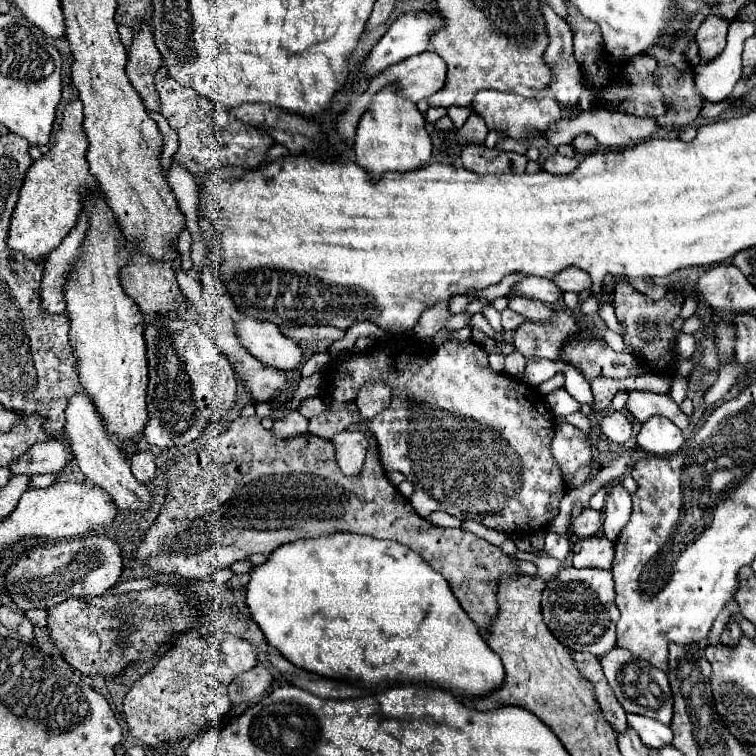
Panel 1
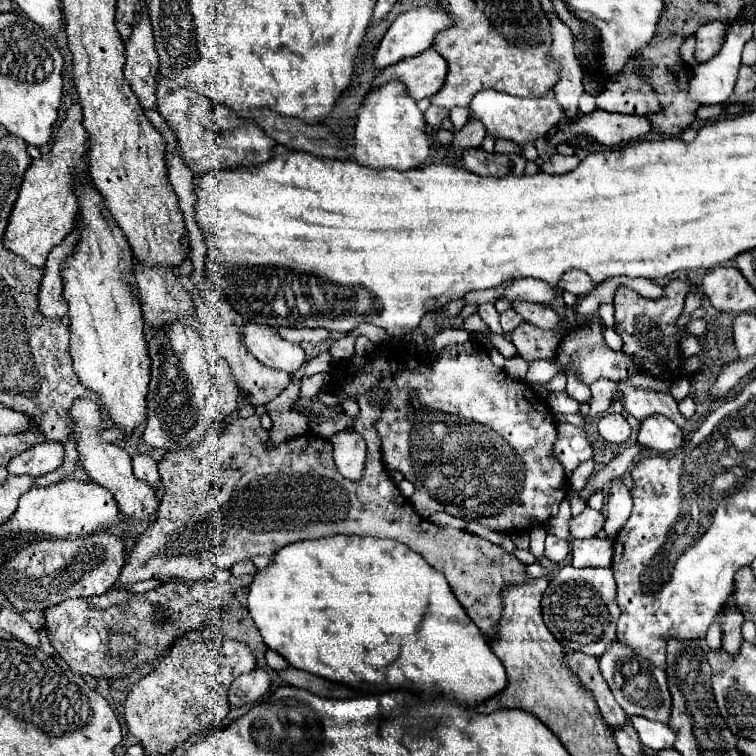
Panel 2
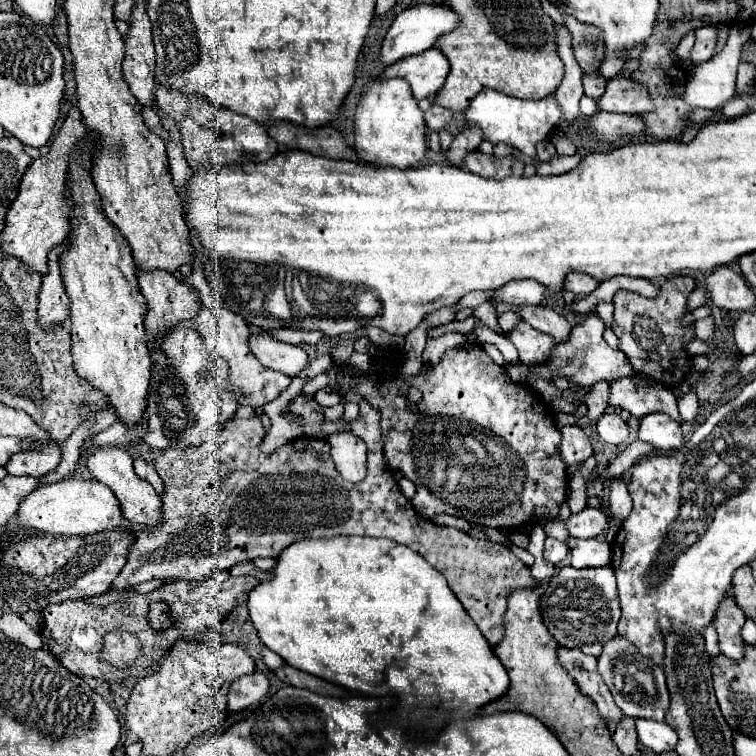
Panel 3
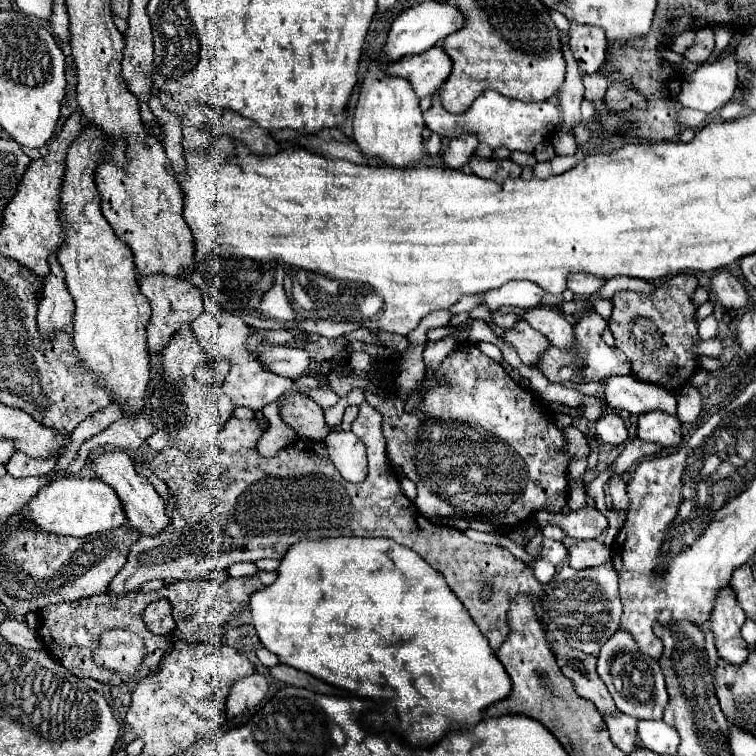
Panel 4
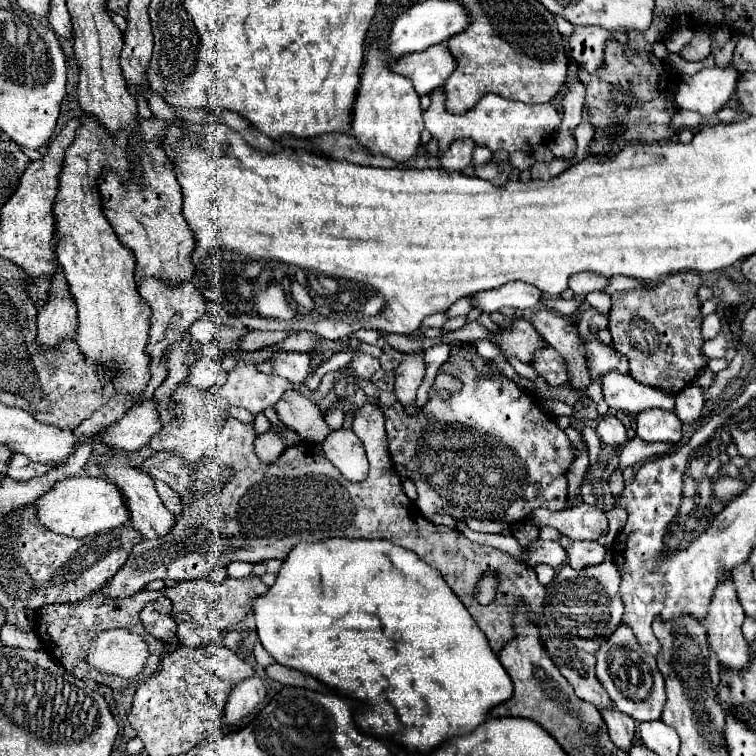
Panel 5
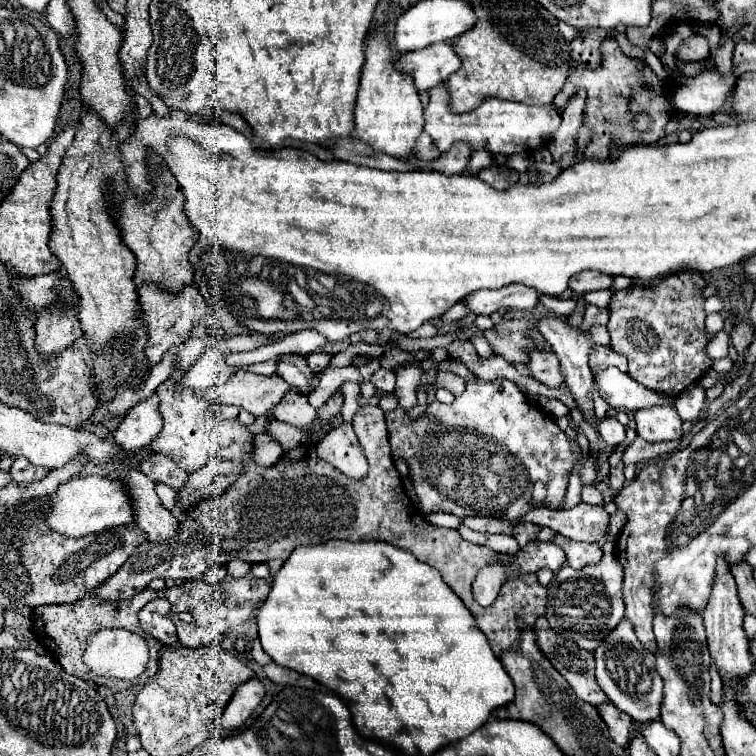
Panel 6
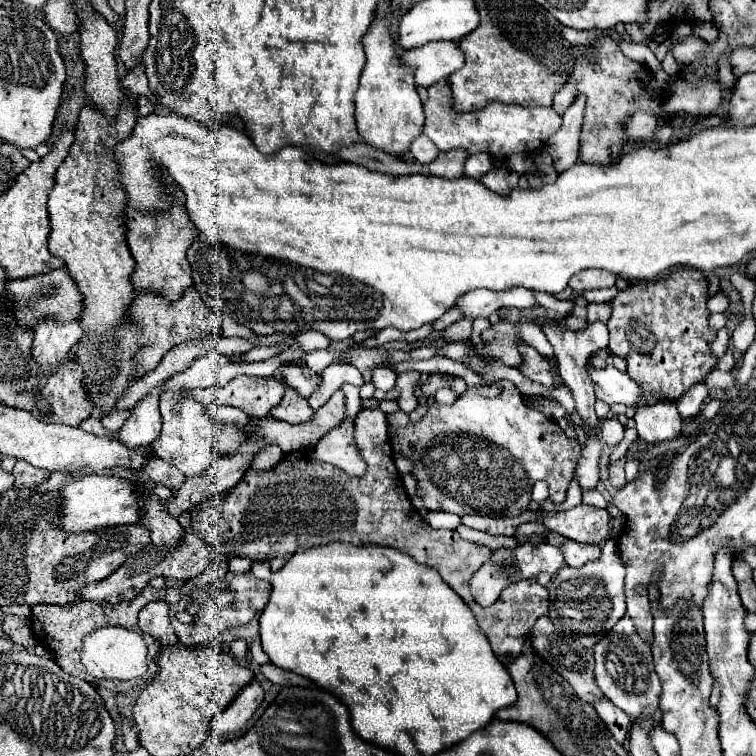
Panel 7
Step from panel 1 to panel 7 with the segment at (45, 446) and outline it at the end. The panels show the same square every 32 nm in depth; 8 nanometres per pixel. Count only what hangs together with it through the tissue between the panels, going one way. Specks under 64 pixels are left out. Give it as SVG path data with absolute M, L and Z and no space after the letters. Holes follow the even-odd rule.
M16 460L16 466L12 470L14 474L14 486L16 488L32 488L32 484L44 482L50 474L42 468L34 468L26 460Z

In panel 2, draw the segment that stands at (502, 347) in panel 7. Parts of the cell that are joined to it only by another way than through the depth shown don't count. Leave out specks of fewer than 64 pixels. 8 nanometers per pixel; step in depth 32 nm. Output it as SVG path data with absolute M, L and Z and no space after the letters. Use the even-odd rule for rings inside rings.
M522 322L514 332L512 332L512 344L516 346L518 354L524 360L554 360L556 350L564 338L564 332L556 330L544 330L534 324Z

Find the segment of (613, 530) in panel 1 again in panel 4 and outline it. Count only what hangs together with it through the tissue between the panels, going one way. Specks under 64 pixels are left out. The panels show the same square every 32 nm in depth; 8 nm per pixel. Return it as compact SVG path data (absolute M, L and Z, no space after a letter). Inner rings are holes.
M618 474L610 476L608 490L610 490L610 500L612 500L612 510L628 512L628 492L626 492L626 484L624 484L622 476L618 476Z

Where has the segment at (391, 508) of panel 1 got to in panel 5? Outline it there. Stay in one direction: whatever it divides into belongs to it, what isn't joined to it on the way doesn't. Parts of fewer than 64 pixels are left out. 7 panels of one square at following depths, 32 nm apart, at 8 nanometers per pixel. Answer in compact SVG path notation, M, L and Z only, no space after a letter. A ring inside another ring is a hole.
M366 402L358 408L352 422L352 430L362 440L370 462L368 478L358 484L344 480L316 442L298 442L286 448L274 462L264 464L254 452L254 440L258 436L254 424L229 417L222 425L228 434L217 439L220 448L216 454L206 456L206 464L216 460L220 466L230 466L230 480L216 492L192 492L194 472L202 468L202 462L194 466L180 458L180 472L176 470L176 452L158 452L142 462L142 470L148 470L154 478L166 482L174 492L180 488L182 512L176 516L170 534L156 540L142 538L142 542L132 548L124 568L102 592L104 596L124 598L136 594L156 578L176 582L206 578L212 568L228 566L236 560L252 564L268 558L284 560L288 550L298 542L318 542L326 538L388 538L394 544L416 552L444 576L446 584L462 600L496 654L514 636L510 614L518 600L528 604L530 620L542 616L546 588L538 582L532 568L504 550L470 542L454 528L434 526L420 514L416 504L408 500L402 490L402 480L394 472L394 464L388 456L384 416L376 406ZM484 572L496 572L498 580L496 596L486 606L476 600L476 588Z

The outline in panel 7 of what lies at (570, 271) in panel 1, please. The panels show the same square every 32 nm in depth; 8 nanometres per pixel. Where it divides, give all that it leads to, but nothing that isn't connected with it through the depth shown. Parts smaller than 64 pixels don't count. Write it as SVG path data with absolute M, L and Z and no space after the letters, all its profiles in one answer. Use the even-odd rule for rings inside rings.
M588 270L588 272L578 272L570 280L570 288L576 294L582 294L584 290L596 290L596 288L612 288L616 284L618 276L612 276L610 272L600 272L600 270Z

